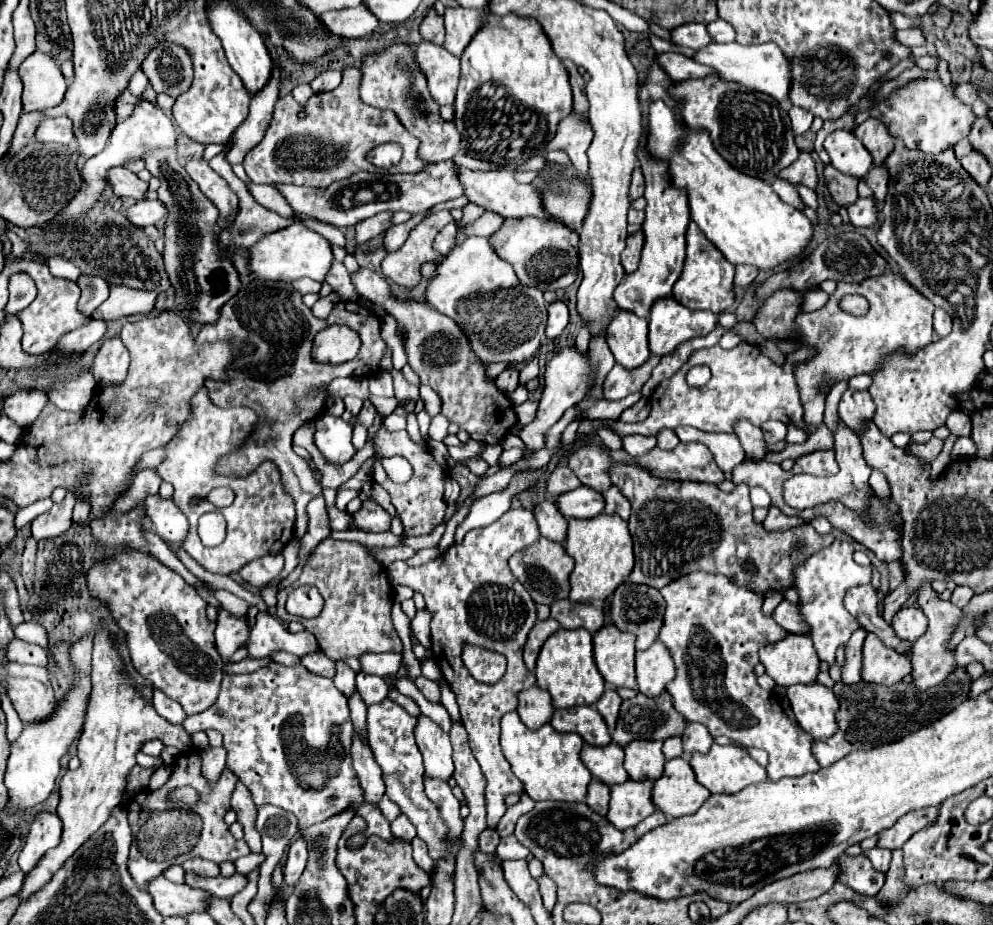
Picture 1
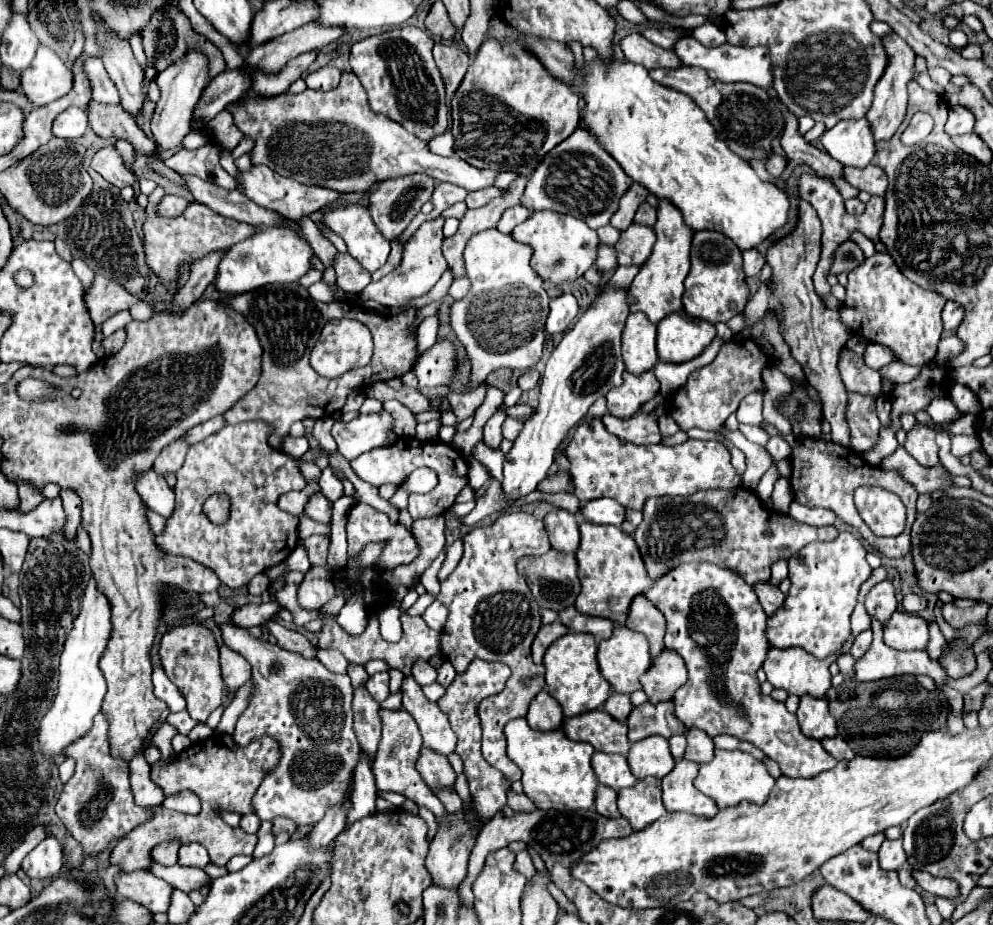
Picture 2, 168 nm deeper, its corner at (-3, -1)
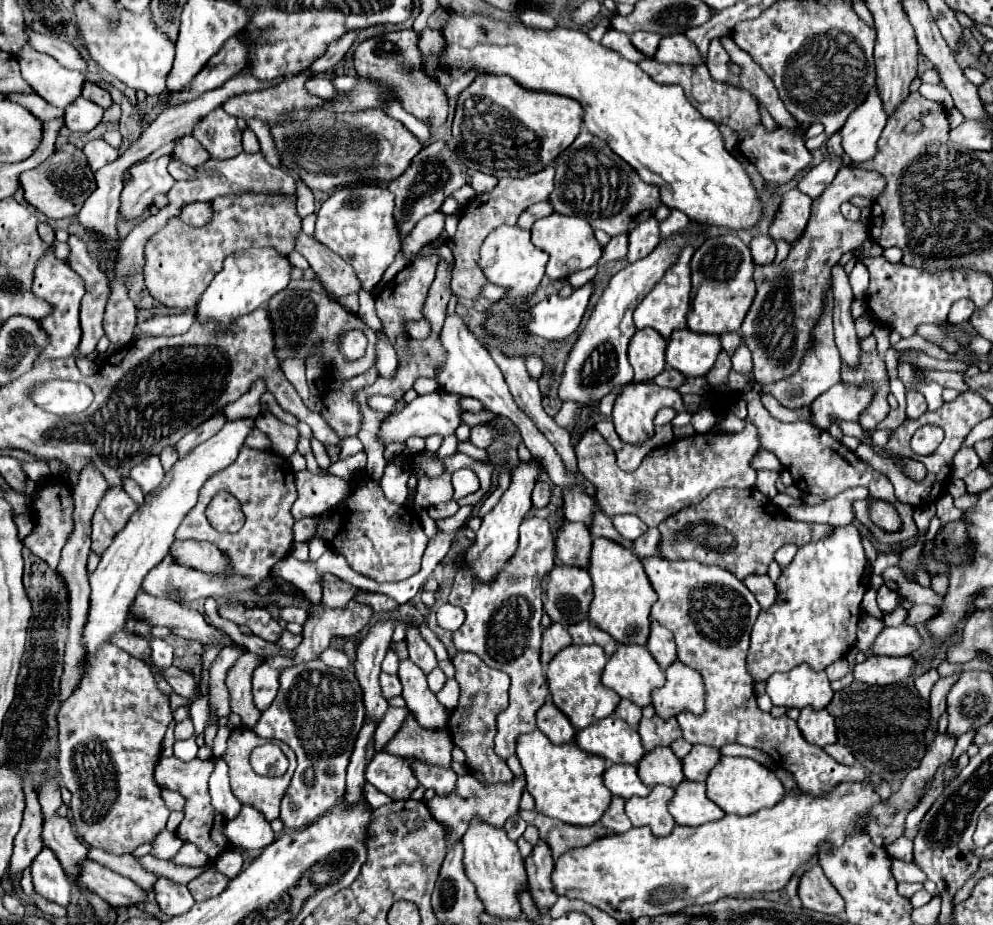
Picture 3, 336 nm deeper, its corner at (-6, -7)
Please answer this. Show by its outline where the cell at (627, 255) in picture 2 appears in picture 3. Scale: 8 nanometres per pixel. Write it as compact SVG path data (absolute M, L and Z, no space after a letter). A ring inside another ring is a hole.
M655 217L639 223L639 227L635 227L629 233L629 249L625 259L629 263L635 263L643 257L647 257L655 247L659 245L659 223Z

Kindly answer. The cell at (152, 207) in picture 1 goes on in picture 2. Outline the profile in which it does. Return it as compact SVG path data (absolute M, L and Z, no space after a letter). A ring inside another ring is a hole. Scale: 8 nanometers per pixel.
M164 195L162 203L158 205L158 213L164 217L180 217L180 213L184 213L184 209L190 205L188 199L184 197L176 197L176 195Z

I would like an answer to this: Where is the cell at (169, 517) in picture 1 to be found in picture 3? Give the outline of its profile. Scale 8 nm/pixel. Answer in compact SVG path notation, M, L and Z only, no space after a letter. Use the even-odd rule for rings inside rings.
M151 457L145 459L141 465L131 469L131 479L141 487L143 495L149 495L151 491L155 491L159 487L159 483L163 481L163 467L159 463L159 457Z

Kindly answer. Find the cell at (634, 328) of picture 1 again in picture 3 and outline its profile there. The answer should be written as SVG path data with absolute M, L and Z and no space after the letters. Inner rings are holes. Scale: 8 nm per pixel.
M651 327L635 331L629 343L629 363L635 369L635 381L651 381L665 369L667 341Z

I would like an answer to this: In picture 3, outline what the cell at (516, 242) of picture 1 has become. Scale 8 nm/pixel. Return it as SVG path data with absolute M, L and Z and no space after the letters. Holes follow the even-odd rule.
M559 213L539 219L531 227L531 241L535 247L549 253L547 275L545 275L547 279L563 279L565 275L569 275L575 269L589 269L589 267L597 265L599 257L603 255L603 245L593 237L593 229L589 227L587 221L583 221L579 217L559 215ZM573 257L577 257L577 263L571 261Z

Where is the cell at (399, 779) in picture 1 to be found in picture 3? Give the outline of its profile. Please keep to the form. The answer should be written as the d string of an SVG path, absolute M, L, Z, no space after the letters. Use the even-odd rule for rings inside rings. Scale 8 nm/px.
M387 751L373 755L371 763L367 765L367 783L375 785L381 793L389 795L395 801L407 799L419 787L411 763Z

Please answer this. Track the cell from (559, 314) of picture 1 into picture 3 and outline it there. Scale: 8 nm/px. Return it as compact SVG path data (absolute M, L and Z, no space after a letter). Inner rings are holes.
M591 283L573 291L571 297L561 299L551 295L531 307L531 333L549 341L561 341L569 337L581 323L591 295Z

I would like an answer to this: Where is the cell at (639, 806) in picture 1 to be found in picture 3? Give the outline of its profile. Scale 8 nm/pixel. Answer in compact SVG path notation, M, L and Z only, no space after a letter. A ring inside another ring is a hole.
M655 785L647 797L631 797L625 803L625 813L633 827L651 827L655 835L667 835L675 819L667 811L667 801L673 797L673 789L667 785Z

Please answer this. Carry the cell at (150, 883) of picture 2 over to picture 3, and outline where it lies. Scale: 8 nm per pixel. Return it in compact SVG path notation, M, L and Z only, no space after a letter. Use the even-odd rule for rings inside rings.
M87 861L81 869L79 877L81 887L101 895L115 907L129 907L129 905L143 905L147 901L147 891L141 889L135 881L95 863Z

